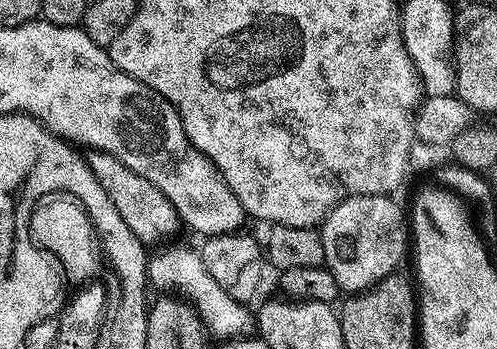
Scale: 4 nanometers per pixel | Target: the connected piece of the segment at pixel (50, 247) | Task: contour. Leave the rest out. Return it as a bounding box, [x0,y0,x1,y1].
[29,190,103,283]

